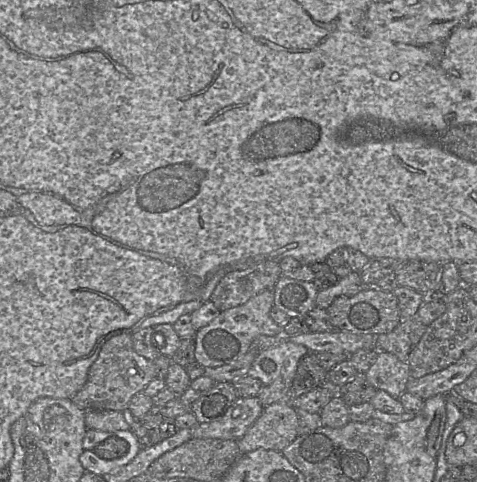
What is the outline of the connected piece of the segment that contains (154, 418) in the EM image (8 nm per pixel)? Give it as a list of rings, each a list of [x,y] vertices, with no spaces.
[[[155,412],[130,419],[130,430],[136,436],[140,450],[154,446],[178,431],[175,418],[165,417]]]

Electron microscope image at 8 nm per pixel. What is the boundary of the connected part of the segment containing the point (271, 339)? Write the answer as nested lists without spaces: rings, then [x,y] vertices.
[[[282,331],[276,336],[261,335],[252,343],[258,349],[261,363],[272,360],[276,366],[281,365],[282,380],[289,387],[295,377],[299,360],[309,353],[305,346],[291,342],[290,337]]]

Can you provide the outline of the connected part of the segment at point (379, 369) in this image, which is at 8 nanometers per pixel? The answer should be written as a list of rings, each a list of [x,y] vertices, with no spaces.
[[[377,351],[375,361],[364,376],[375,389],[399,398],[406,391],[410,368],[407,362],[399,360],[394,354]]]

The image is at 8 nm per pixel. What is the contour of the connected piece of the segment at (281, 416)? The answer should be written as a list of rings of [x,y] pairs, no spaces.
[[[290,402],[265,407],[237,441],[241,454],[257,449],[283,451],[298,436],[298,412]]]

